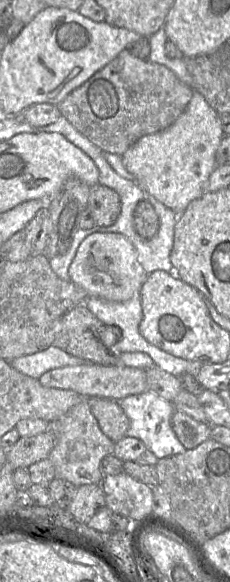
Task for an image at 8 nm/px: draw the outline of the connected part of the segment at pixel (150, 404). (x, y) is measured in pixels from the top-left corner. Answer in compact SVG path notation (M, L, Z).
M149 389L143 393L130 395L116 401L119 401L130 421L127 435L142 440L158 459L182 453L186 450L171 425L171 418L176 410L172 401Z

